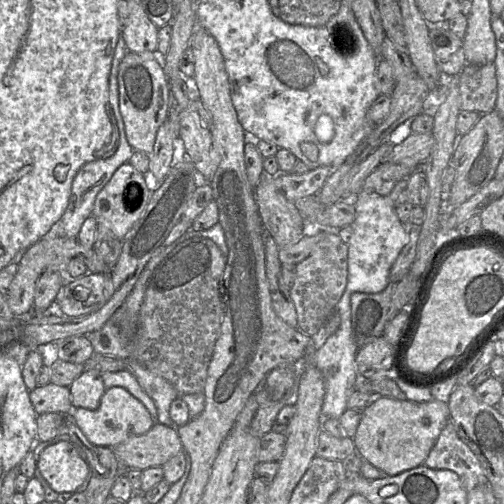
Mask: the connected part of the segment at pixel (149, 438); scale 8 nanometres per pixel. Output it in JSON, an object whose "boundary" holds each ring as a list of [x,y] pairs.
{"boundary":[[[156,422],[148,432],[117,445],[113,451],[121,465],[143,471],[162,467],[184,448],[175,426]]]}

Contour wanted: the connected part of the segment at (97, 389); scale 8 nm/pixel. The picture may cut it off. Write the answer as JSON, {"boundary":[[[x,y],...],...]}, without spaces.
{"boundary":[[[86,368],[69,386],[71,402],[74,408],[98,409],[106,391],[102,372]]]}

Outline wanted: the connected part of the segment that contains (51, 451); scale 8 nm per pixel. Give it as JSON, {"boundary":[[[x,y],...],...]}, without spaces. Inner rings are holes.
{"boundary":[[[69,440],[46,447],[39,455],[37,467],[57,493],[76,492],[87,481],[89,472]]]}

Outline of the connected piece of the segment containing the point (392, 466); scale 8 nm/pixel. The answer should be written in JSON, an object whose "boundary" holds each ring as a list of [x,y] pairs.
{"boundary":[[[389,397],[374,398],[362,411],[362,418],[353,437],[356,453],[386,475],[398,475],[424,464],[430,445],[418,437],[419,428],[430,422],[450,419],[448,404],[436,399],[427,402],[398,400]]]}

